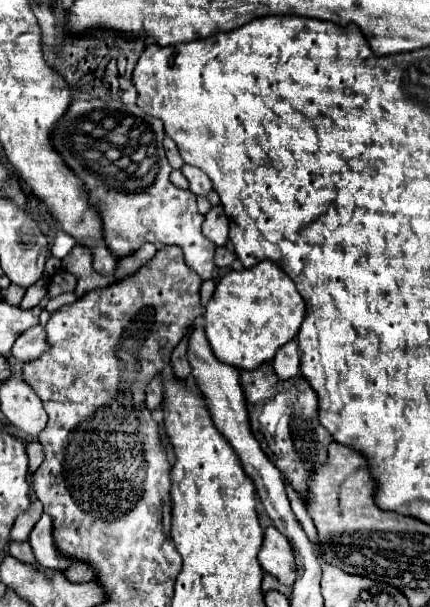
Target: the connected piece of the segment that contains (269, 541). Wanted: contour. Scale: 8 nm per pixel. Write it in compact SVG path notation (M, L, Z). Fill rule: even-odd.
M269 526L265 530L265 540L259 552L259 564L267 574L275 576L285 586L291 586L297 578L291 544L275 526Z

